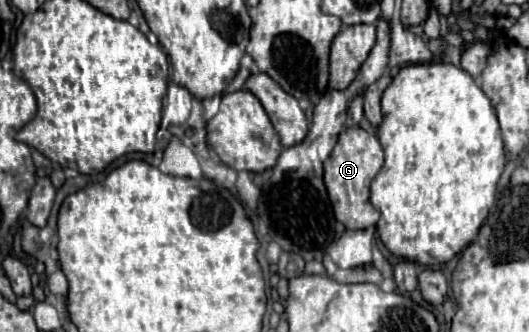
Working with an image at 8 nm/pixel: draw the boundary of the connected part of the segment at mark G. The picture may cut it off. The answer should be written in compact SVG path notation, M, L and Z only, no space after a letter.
M347 128L339 134L339 140L325 162L325 186L335 212L335 218L349 230L371 228L379 220L379 212L369 202L369 184L383 168L383 148L375 134L363 128Z

